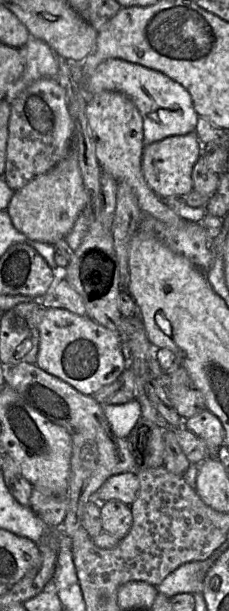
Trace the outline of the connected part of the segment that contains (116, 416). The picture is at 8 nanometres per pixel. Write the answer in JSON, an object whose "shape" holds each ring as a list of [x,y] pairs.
{"shape":[[[137,400],[120,405],[104,404],[103,410],[113,434],[120,438],[130,435],[142,413]]]}

